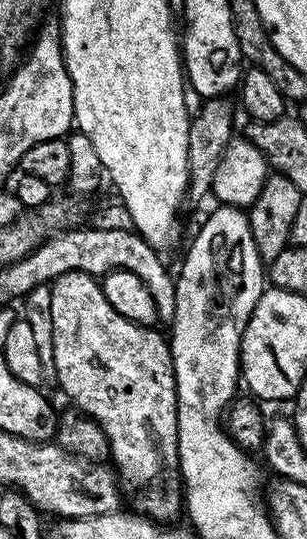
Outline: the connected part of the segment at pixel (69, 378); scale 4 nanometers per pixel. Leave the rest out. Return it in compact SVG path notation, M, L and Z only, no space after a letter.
M71 271L52 280L50 286L50 314L54 316L54 378L72 398L71 406L96 422L108 438L110 459L117 476L125 484L128 482L140 490L136 495L139 514L153 521L175 520L172 518L182 511L182 482L175 369L172 368L169 340L152 327L140 327L122 317L122 313L106 301L106 293L97 276Z

